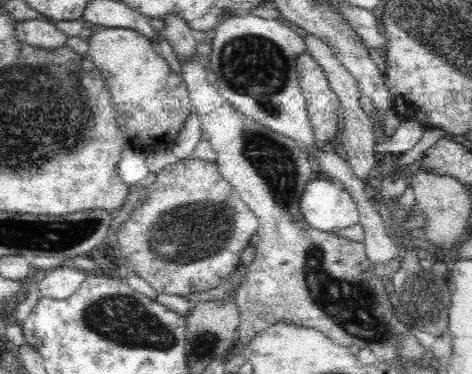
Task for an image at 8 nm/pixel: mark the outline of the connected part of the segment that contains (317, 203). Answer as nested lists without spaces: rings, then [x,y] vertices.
[[[313,177],[299,206],[306,223],[324,233],[336,233],[359,224],[352,196],[327,177]]]

